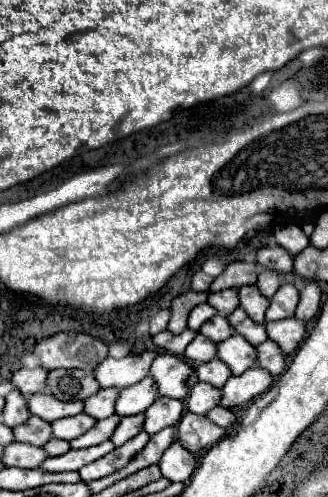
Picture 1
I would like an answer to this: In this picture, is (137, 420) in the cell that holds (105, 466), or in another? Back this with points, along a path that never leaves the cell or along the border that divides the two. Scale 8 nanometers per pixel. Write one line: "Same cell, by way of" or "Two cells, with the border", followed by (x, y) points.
Two cells, with the border (115, 446), (124, 445), (124, 443), (136, 437), (143, 430)

